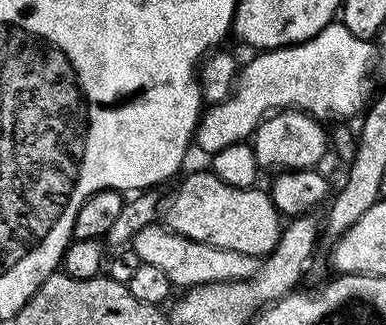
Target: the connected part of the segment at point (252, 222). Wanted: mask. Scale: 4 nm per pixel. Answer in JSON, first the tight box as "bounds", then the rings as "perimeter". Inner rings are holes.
{"bounds":[163,171,283,259],"perimeter":[[[211,171],[187,173],[176,182],[177,190],[170,195],[169,202],[166,205],[164,202],[163,224],[166,229],[211,247],[239,251],[258,259],[273,252],[281,239],[283,218],[264,188],[231,187]]]}

